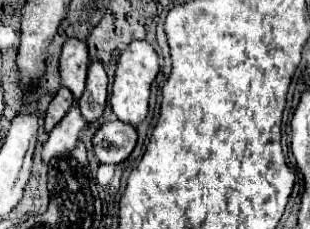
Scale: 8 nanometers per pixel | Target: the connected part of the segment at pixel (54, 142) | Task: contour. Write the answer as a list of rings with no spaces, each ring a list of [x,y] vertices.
[[[74,102],[72,108],[64,114],[64,118],[52,128],[52,132],[50,132],[50,136],[48,136],[48,142],[44,144],[44,152],[42,152],[44,164],[48,164],[50,158],[54,158],[54,156],[58,156],[58,154],[70,152],[70,150],[76,146],[78,134],[82,132],[84,126],[86,126],[86,120],[84,120],[84,116],[80,114],[78,104]]]

